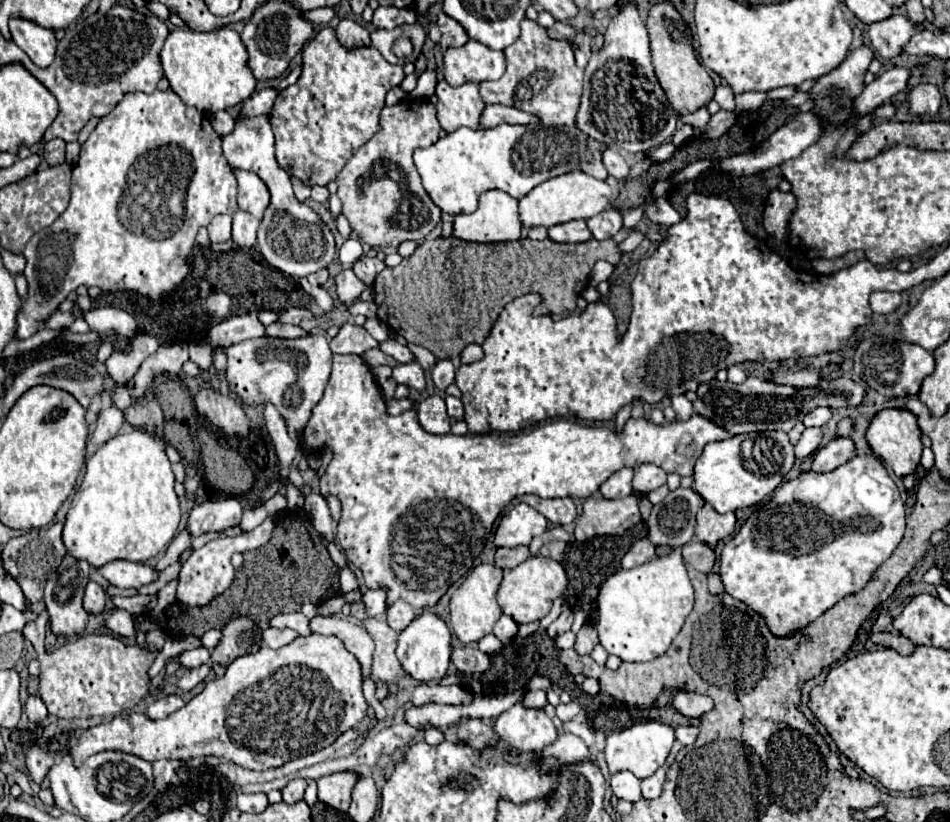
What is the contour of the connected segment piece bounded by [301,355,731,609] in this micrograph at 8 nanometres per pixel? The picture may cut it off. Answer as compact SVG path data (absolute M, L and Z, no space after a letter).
M333 355L333 369L325 395L315 405L311 421L301 433L301 445L309 453L319 453L327 445L333 449L333 461L321 477L321 493L333 493L343 503L337 543L341 533L339 545L347 559L361 569L365 585L369 589L385 587L387 605L395 599L405 599L415 609L429 609L473 567L473 561L491 533L493 521L513 497L533 493L543 499L587 499L619 469L639 467L643 463L659 465L663 471L681 477L693 475L693 465L705 443L729 437L731 435L723 427L697 413L687 421L673 419L667 421L667 425L631 417L621 431L609 429L607 425L579 425L571 419L553 419L529 433L431 435L419 425L413 409L397 417L385 413L385 401L377 381L359 355Z

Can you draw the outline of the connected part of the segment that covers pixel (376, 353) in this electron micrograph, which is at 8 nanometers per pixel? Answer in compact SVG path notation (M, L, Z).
M379 347L365 351L365 353L363 353L363 359L365 359L365 363L367 363L371 369L381 365L387 365L393 368L396 365L395 359L385 355Z

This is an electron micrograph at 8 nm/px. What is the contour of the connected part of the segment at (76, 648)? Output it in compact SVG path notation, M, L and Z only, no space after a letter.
M177 581L169 583L157 593L157 607L151 611L150 628L147 631L147 649L137 645L129 647L119 643L111 635L77 635L73 641L65 641L55 651L39 657L39 683L37 695L47 705L49 713L63 719L73 717L109 717L131 709L149 691L147 669L156 658L155 651L161 649L167 634L155 622L156 617L175 601Z

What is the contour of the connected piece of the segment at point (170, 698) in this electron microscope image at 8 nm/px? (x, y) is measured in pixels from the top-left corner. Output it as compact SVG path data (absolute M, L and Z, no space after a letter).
M163 695L163 697L155 699L155 701L147 707L145 717L149 717L151 721L165 719L165 717L169 717L171 713L179 711L183 705L185 705L185 703L183 703L181 697L177 697L177 695Z

